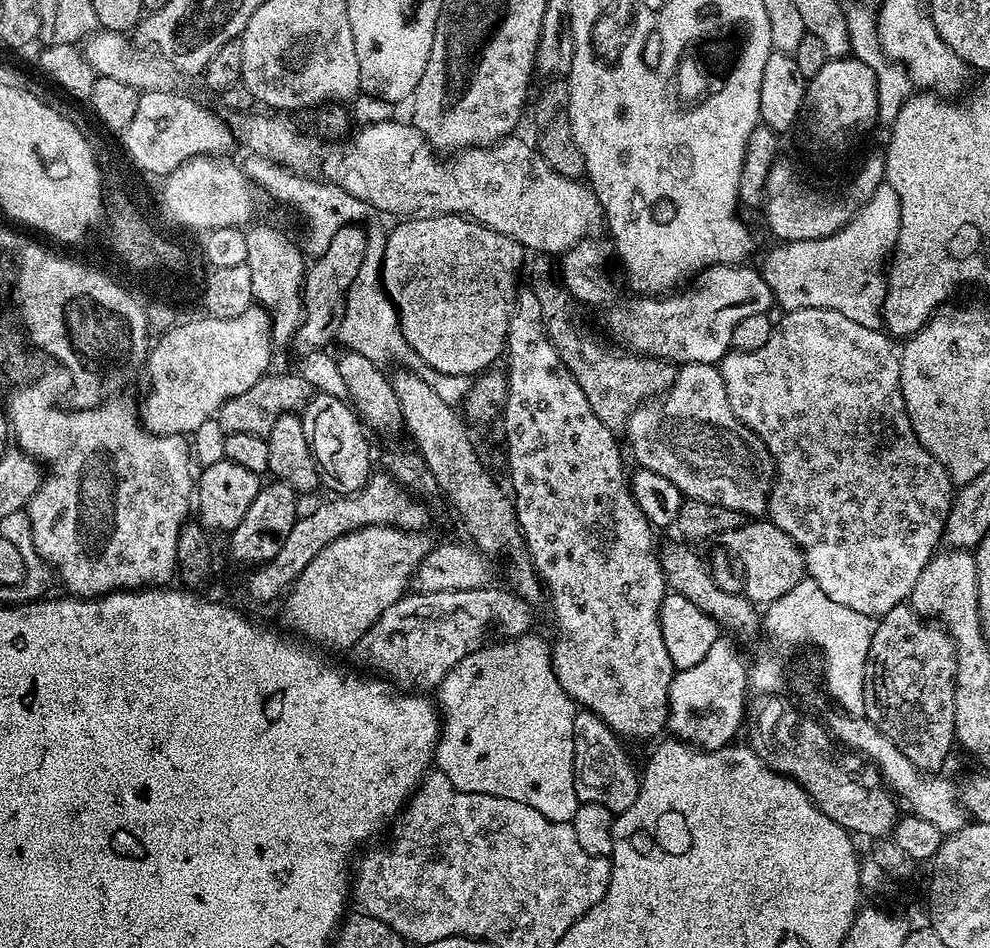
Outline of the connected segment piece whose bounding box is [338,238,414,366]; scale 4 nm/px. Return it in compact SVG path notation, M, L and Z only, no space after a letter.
M378 238L369 239L366 246L366 254L362 258L362 266L358 270L358 278L348 287L348 296L344 299L344 317L340 323L338 333L339 343L344 343L343 347L350 352L366 354L366 358L383 362L383 360L401 360L401 365L408 366L413 363L414 353L406 338L400 330L400 320L396 317L396 308L392 305L387 292L384 291L384 282L380 279L380 265L384 263L384 240Z

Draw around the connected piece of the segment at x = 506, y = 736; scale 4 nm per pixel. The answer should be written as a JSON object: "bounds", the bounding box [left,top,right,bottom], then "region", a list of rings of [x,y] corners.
{"bounds":[434,634,581,824],"region":[[[533,634],[513,636],[507,640],[498,640],[491,644],[486,644],[479,648],[477,652],[471,652],[462,662],[458,662],[446,674],[446,678],[441,682],[438,695],[438,711],[442,717],[442,727],[440,730],[440,743],[436,748],[434,757],[439,771],[450,778],[450,782],[458,790],[463,792],[477,792],[478,794],[490,794],[498,798],[510,798],[514,802],[522,802],[526,806],[534,806],[538,814],[550,818],[554,822],[567,824],[574,818],[574,814],[579,810],[581,803],[578,794],[574,790],[574,754],[578,747],[578,731],[576,732],[576,712],[577,705],[568,697],[566,690],[558,682],[554,674],[552,665],[552,654],[549,645],[543,644],[538,637]]]}

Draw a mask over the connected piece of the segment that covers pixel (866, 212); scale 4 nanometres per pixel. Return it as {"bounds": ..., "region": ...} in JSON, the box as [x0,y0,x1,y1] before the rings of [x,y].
{"bounds":[763,182,900,328],"region":[[[886,182],[878,186],[878,190],[870,199],[863,201],[855,209],[854,215],[844,227],[834,234],[817,240],[790,240],[781,243],[764,260],[763,275],[768,278],[768,285],[777,305],[781,309],[793,308],[825,308],[838,310],[838,314],[846,314],[853,322],[867,328],[880,328],[884,315],[884,299],[888,289],[886,265],[898,242],[900,229],[900,199],[894,194],[894,186]]]}

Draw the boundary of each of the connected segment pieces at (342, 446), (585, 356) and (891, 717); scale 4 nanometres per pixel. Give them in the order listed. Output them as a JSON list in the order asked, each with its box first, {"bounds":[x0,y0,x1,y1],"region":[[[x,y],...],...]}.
[{"bounds":[302,394,374,494],"region":[[[316,394],[302,412],[305,417],[316,416],[312,424],[310,420],[310,443],[312,456],[316,459],[321,473],[327,477],[326,484],[329,484],[334,490],[332,492],[336,494],[359,491],[374,472],[374,467],[372,467],[372,448],[368,445],[369,433],[352,406],[333,396]]]},{"bounds":[530,254,677,429],"region":[[[544,254],[533,255],[530,260],[530,268],[532,264],[530,286],[542,302],[542,318],[546,334],[554,350],[558,350],[558,358],[562,358],[562,362],[570,370],[574,382],[582,386],[582,394],[586,394],[590,410],[598,414],[598,418],[607,428],[623,429],[627,425],[628,417],[642,402],[659,397],[668,391],[668,387],[676,377],[677,365],[668,360],[641,356],[627,350],[611,352],[598,337],[591,336],[588,332],[579,332],[575,320],[577,305],[567,288],[554,275],[553,261],[551,264],[548,260],[551,259]]]},{"bounds":[864,603,956,773],"region":[[[907,603],[894,606],[879,617],[870,654],[864,667],[864,716],[918,768],[939,773],[956,740],[954,690],[956,689],[956,647],[943,626],[918,615]]]}]

